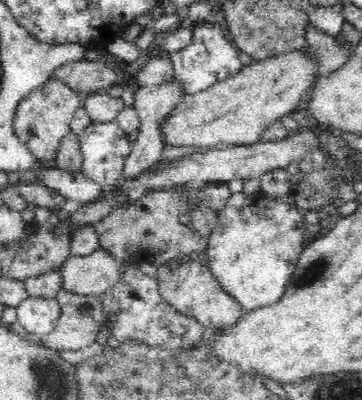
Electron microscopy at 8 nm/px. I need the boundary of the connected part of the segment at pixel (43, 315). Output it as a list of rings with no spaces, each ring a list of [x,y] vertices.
[[[29,296],[16,306],[17,321],[27,333],[44,336],[51,333],[60,317],[58,300]]]

